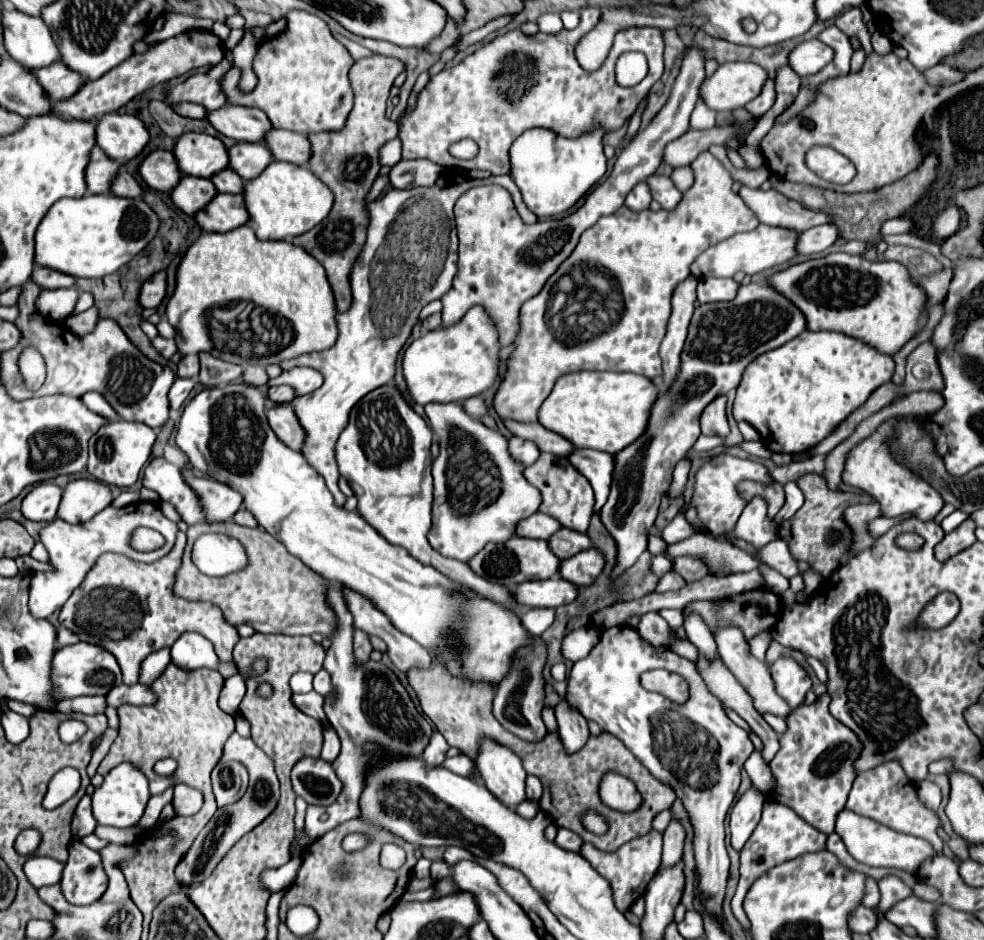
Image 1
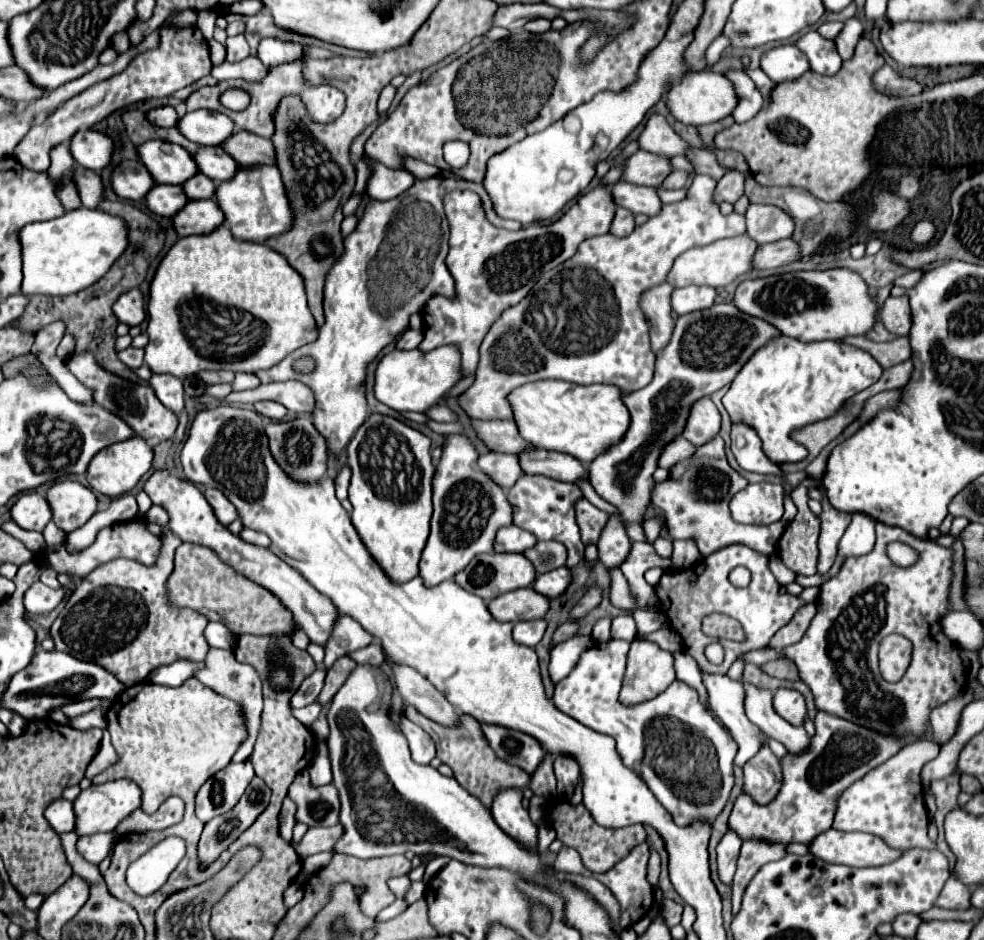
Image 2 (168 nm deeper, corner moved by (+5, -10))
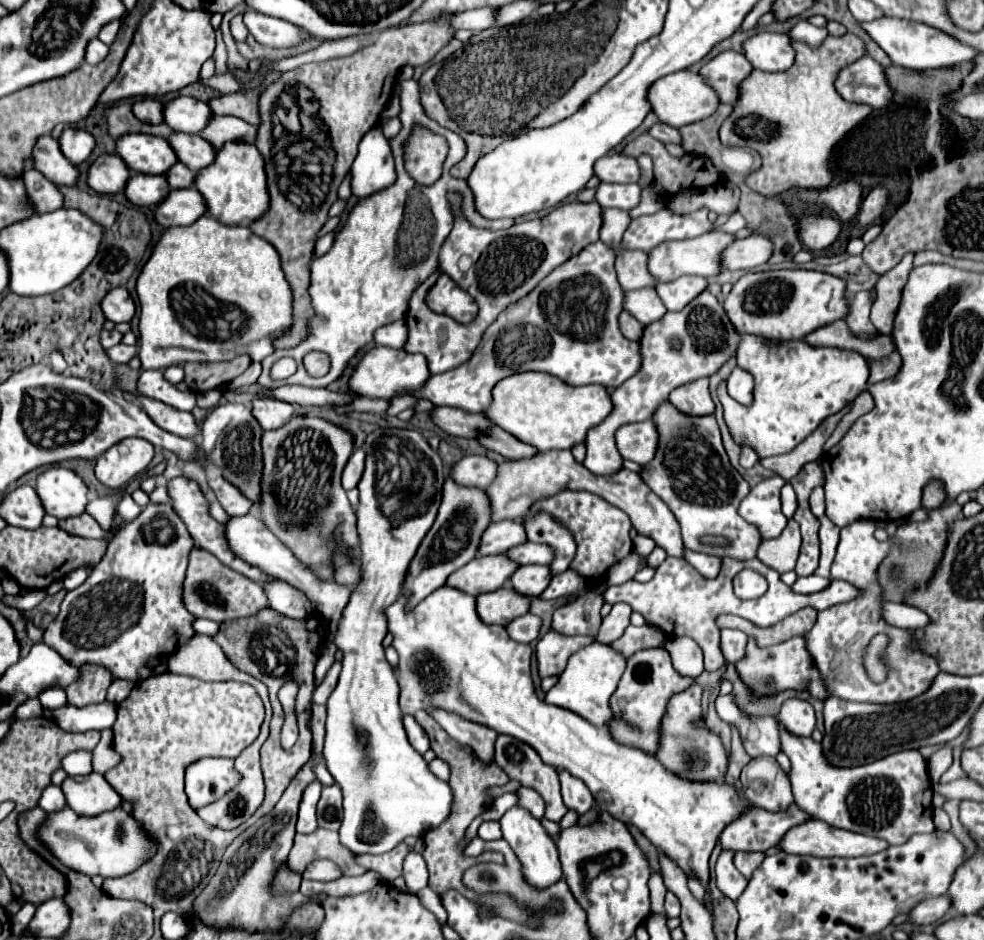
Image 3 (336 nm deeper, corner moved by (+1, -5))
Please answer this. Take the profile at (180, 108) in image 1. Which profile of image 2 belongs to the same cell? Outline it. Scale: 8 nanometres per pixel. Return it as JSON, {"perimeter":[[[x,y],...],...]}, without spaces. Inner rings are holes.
{"perimeter":[[[159,106],[159,108],[151,108],[149,112],[145,112],[147,120],[151,120],[151,124],[161,126],[161,128],[171,128],[177,124],[179,116],[171,106]]]}

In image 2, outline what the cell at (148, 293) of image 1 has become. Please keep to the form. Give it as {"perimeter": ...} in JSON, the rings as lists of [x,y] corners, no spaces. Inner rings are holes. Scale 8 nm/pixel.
{"perimeter":[[[135,288],[121,294],[113,304],[113,316],[127,326],[141,324],[145,320],[145,302],[141,292]]]}

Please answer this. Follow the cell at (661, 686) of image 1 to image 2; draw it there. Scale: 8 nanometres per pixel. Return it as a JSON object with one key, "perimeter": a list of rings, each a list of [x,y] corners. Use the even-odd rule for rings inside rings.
{"perimeter":[[[633,640],[619,702],[631,706],[653,700],[665,692],[673,680],[673,656],[653,642]]]}

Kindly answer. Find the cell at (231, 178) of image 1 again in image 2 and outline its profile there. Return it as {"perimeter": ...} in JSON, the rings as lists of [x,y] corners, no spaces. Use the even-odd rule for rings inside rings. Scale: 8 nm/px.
{"perimeter":[[[203,174],[191,176],[187,184],[181,186],[183,192],[187,192],[187,198],[191,200],[203,200],[203,198],[213,198],[215,200],[215,182]]]}

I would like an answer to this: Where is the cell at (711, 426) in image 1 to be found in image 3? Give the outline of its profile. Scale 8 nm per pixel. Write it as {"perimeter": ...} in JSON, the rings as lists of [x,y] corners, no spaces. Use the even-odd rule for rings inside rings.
{"perimeter":[[[697,379],[687,387],[679,387],[669,395],[671,405],[687,417],[705,417],[715,413],[715,403],[709,393],[709,379]]]}

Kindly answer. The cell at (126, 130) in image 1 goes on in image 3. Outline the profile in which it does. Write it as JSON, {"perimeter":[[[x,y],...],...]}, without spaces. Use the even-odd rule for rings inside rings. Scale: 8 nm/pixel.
{"perimeter":[[[67,129],[59,137],[59,147],[71,163],[83,163],[91,157],[95,149],[95,137],[83,129]]]}

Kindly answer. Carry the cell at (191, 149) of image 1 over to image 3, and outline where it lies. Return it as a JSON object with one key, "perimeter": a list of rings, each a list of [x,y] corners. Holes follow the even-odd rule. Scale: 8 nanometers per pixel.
{"perimeter":[[[131,133],[117,141],[117,153],[133,173],[165,175],[179,159],[163,137]]]}

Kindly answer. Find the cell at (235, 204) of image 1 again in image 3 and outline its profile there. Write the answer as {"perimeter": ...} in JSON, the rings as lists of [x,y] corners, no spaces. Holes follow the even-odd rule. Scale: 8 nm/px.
{"perimeter":[[[173,189],[163,203],[159,203],[155,211],[155,219],[163,227],[175,225],[191,225],[201,215],[207,213],[207,203],[197,189]]]}

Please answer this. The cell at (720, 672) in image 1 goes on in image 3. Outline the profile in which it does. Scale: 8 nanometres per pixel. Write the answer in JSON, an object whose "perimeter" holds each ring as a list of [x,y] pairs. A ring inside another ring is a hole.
{"perimeter":[[[775,757],[751,759],[741,771],[743,797],[767,811],[783,811],[793,803],[791,783]]]}

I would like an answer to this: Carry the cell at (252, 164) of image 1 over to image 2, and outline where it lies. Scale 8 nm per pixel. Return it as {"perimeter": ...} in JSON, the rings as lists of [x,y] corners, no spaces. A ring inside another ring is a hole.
{"perimeter":[[[203,146],[195,152],[195,164],[199,164],[199,172],[211,178],[215,184],[231,178],[239,164],[221,148],[221,146]]]}

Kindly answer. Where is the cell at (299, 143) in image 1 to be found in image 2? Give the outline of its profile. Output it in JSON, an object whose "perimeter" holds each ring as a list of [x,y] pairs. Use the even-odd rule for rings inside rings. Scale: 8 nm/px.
{"perimeter":[[[235,132],[227,144],[221,144],[223,150],[231,158],[235,158],[241,166],[255,166],[255,164],[275,164],[275,148],[269,138],[253,136],[253,132]]]}

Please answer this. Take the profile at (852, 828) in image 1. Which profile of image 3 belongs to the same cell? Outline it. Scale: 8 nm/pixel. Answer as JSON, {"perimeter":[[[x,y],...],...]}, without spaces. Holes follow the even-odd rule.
{"perimeter":[[[811,819],[807,823],[787,831],[787,835],[781,841],[781,849],[785,853],[813,855],[813,857],[863,857],[863,855],[875,855],[879,851],[885,851],[887,847],[889,847],[889,843],[883,839],[845,831],[845,829],[835,829],[835,827],[831,827],[819,819]]]}

